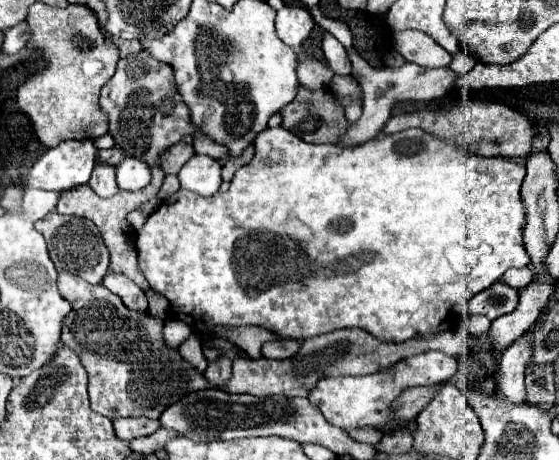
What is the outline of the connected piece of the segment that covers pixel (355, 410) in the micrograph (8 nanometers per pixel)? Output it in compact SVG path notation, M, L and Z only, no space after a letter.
M422 351L408 359L398 361L390 373L372 373L364 377L328 377L322 379L308 395L310 403L316 405L328 423L350 429L350 427L380 427L390 423L390 403L408 387L414 385L442 385L452 379L458 371L458 361L442 351Z

